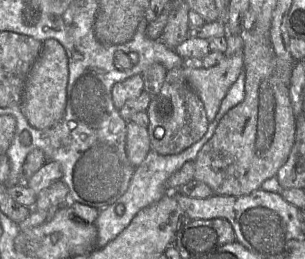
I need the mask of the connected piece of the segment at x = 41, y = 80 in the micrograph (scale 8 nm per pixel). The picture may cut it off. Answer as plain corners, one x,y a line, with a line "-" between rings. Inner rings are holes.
56,39
45,40
27,76
21,99
21,109
31,126
37,129
51,128
63,119
67,102
68,78
69,66
65,48

